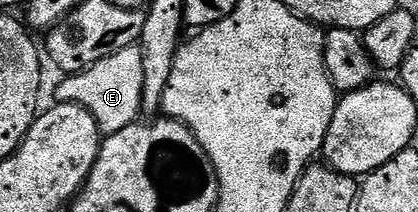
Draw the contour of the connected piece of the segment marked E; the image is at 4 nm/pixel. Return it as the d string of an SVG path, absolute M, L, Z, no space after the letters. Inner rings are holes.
M139 44L126 47L98 63L94 63L88 69L83 69L81 73L73 73L63 78L64 82L56 89L55 100L61 105L80 105L96 121L96 126L100 129L101 134L107 135L117 133L126 127L137 124L141 116L144 104L142 103L142 51Z

